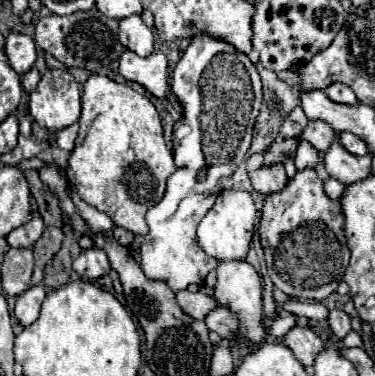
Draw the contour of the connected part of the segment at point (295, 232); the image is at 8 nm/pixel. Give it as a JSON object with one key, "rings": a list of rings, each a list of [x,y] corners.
{"rings":[[[314,168],[298,170],[284,190],[264,198],[260,218],[260,242],[272,282],[290,298],[322,302],[336,292],[346,264],[350,246],[344,232],[344,210],[324,192],[324,180]]]}

